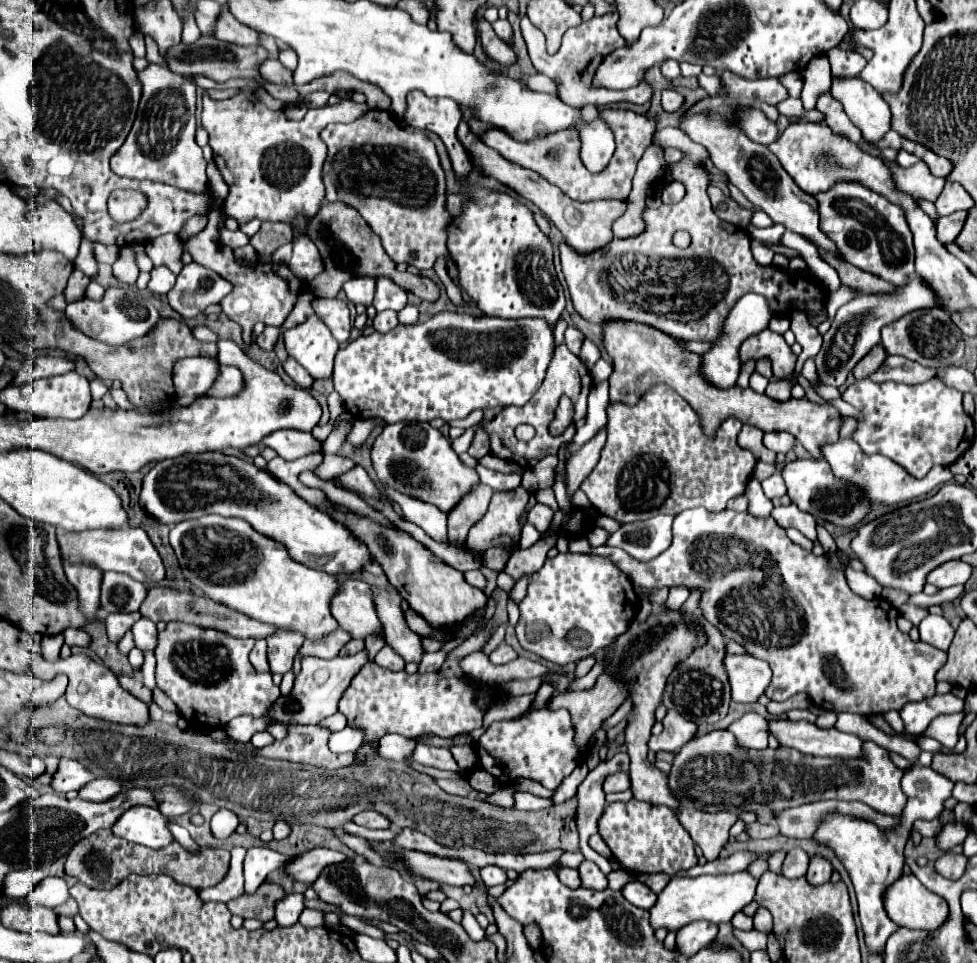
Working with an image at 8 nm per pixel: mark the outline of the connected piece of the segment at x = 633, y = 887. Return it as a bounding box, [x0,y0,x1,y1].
[622,873,656,909]

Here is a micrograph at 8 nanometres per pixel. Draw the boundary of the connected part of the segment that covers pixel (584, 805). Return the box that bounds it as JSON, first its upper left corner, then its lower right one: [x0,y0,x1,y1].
[576,751,630,875]

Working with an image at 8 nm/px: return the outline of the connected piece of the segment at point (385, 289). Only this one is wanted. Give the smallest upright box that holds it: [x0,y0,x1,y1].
[374,279,406,311]

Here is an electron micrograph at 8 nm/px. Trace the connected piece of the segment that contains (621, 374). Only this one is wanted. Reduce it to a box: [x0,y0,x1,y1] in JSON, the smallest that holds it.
[602,319,840,459]

